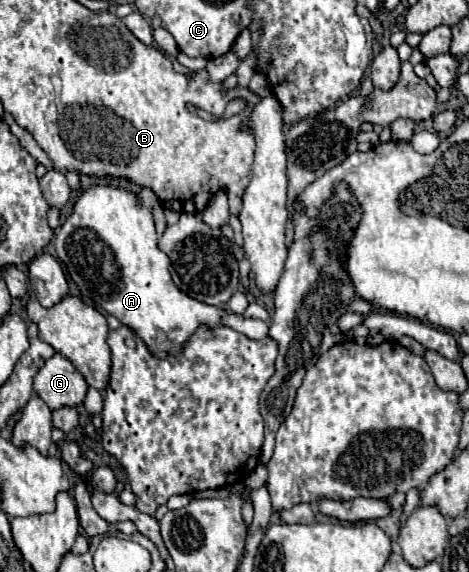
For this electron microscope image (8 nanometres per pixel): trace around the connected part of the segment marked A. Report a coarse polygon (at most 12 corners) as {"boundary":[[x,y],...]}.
{"boundary":[[84,190],[54,244],[82,296],[156,358],[202,324],[252,340],[266,322],[172,282],[152,214]]}

